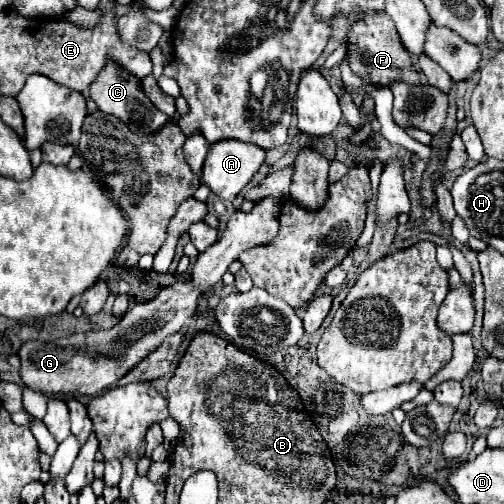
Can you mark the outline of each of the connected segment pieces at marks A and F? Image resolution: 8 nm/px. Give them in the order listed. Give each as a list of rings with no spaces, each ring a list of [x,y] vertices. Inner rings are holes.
[[[218,140],[210,146],[208,156],[202,166],[202,182],[220,198],[234,200],[240,190],[250,182],[250,178],[258,172],[264,162],[264,150],[256,144],[240,144],[240,140]]]
[[[384,12],[366,14],[362,20],[358,20],[350,28],[350,32],[348,32],[348,56],[350,56],[352,70],[374,84],[388,86],[394,80],[400,80],[406,84],[420,84],[420,76],[412,66],[412,58],[408,56],[408,50],[400,44],[400,36],[398,36],[396,26],[392,24],[390,16]]]

